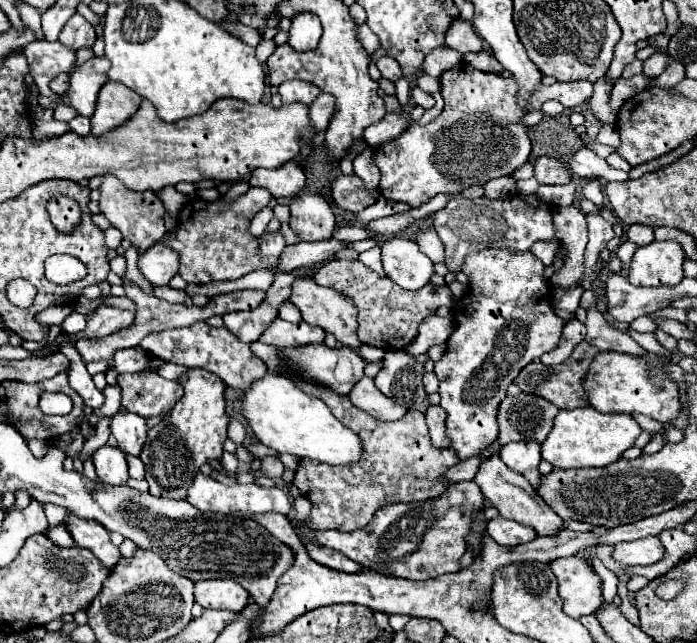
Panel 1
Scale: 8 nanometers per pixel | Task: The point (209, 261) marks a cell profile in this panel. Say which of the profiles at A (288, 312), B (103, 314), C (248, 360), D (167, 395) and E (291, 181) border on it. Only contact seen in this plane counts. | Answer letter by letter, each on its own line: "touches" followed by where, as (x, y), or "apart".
A: apart
B: apart
C: apart
D: apart
E: touches (265, 189)

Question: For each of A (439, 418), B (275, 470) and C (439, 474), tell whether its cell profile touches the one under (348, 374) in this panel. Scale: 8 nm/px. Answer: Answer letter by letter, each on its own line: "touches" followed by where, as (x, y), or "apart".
A: apart
B: apart
C: touches (319, 383)

